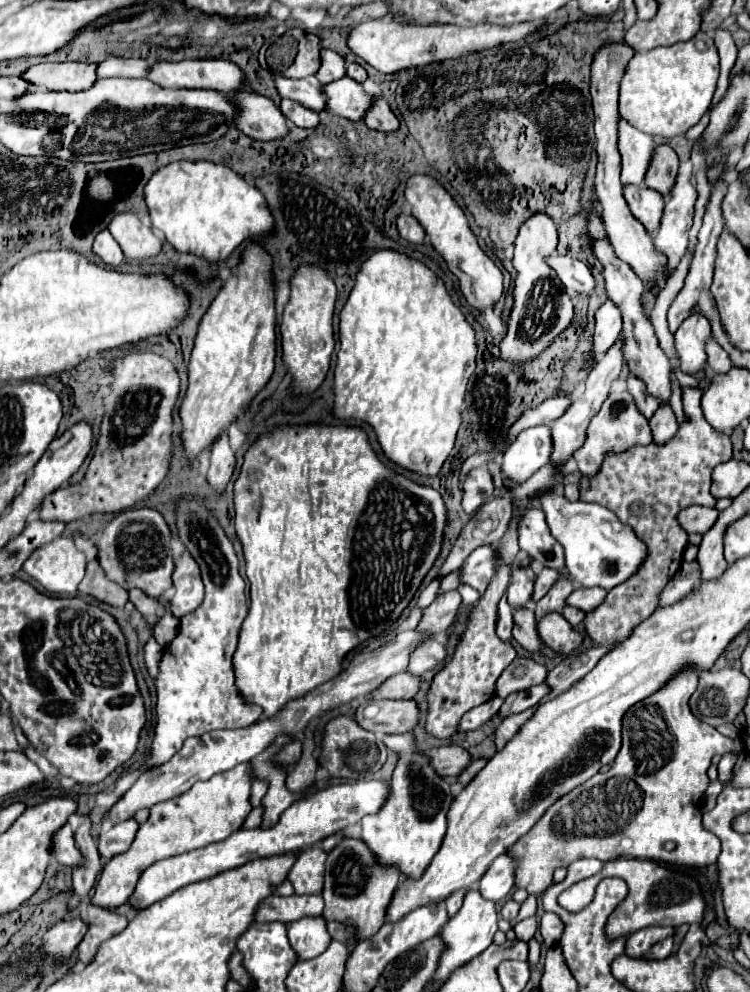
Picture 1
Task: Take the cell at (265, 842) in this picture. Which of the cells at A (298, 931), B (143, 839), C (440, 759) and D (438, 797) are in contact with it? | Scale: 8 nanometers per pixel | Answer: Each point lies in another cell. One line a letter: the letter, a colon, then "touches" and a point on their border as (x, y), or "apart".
A: apart
B: touches (177, 855)
C: apart
D: touches (380, 806)

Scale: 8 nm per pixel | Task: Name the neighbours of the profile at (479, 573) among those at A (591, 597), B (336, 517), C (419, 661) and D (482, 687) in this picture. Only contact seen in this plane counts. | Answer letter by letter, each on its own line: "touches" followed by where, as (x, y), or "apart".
A: apart
B: apart
C: apart
D: touches (496, 569)

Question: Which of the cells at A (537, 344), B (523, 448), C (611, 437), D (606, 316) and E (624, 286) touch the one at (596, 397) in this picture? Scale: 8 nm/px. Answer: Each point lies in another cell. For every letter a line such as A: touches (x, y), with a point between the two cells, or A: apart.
A: apart
B: touches (552, 443)
C: touches (588, 424)
D: touches (608, 348)
E: touches (622, 346)

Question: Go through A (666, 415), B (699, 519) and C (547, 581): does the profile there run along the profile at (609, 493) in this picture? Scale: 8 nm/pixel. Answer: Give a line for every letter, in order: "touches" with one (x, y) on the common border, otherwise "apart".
A: touches (668, 440)
B: touches (690, 506)
C: apart

